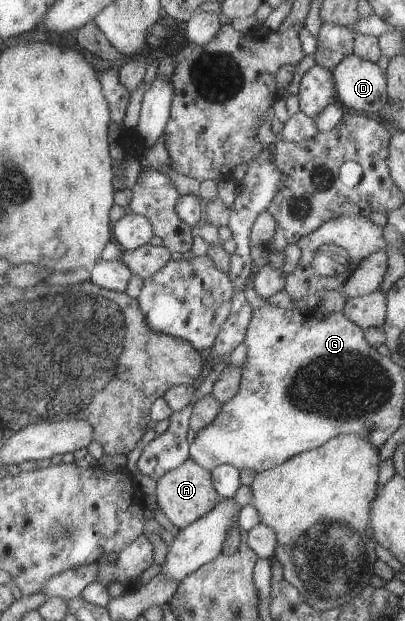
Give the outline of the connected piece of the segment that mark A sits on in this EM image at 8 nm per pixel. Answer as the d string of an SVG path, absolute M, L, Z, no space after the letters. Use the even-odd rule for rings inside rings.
M190 458L177 468L167 471L155 484L158 508L178 529L185 528L200 516L206 515L217 504L218 496L212 485L210 472Z

